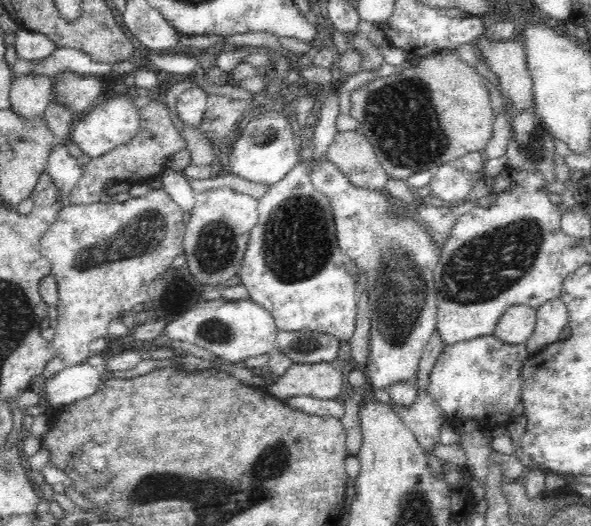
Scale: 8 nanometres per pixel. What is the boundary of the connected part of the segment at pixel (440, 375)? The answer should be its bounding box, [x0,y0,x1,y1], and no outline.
[427,334,530,431]

